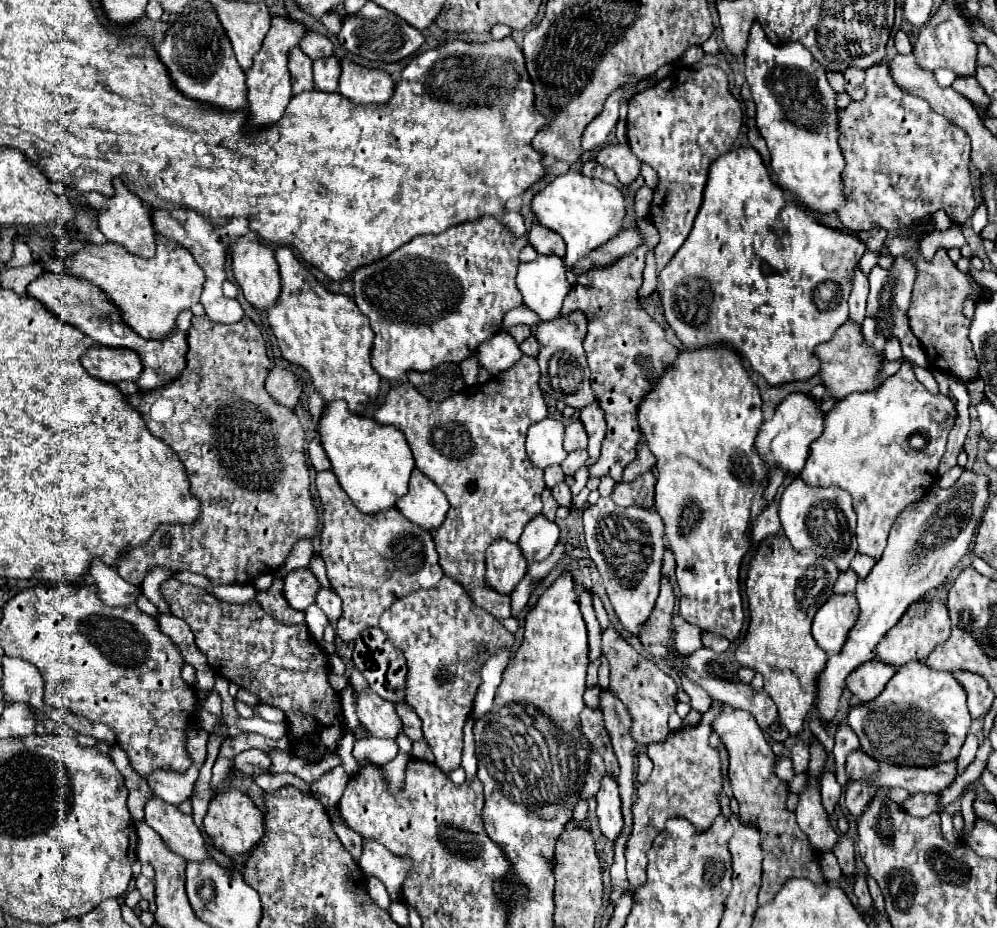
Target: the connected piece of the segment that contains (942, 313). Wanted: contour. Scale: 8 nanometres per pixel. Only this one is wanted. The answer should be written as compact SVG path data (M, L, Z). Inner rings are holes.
M894 236L886 238L884 246L890 254L906 256L916 266L916 282L912 288L912 302L906 312L912 334L920 340L928 354L928 362L932 368L942 370L962 382L970 382L978 374L978 362L972 354L972 344L968 342L968 318L962 314L962 304L968 292L974 290L974 278L966 272L960 272L956 264L948 258L946 248L940 248L932 262L924 260L918 248L918 240L912 236Z

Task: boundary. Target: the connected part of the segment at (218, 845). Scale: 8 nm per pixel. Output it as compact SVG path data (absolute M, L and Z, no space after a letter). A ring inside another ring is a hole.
M226 788L212 798L208 812L204 816L204 832L210 836L214 848L224 852L226 856L232 858L232 856L248 854L264 836L264 814L254 806L254 802L244 792Z

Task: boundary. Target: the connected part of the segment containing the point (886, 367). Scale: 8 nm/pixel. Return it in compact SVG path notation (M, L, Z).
M904 359L897 360L895 362L887 362L886 360L882 361L882 366L879 372L880 382L885 381L888 377L894 375L902 365Z

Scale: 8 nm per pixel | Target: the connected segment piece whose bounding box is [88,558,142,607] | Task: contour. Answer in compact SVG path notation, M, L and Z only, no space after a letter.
M94 558L90 564L88 574L94 578L94 586L98 588L98 598L110 607L121 607L135 604L141 588L120 578L116 574L114 566L108 566L100 562L100 558Z

